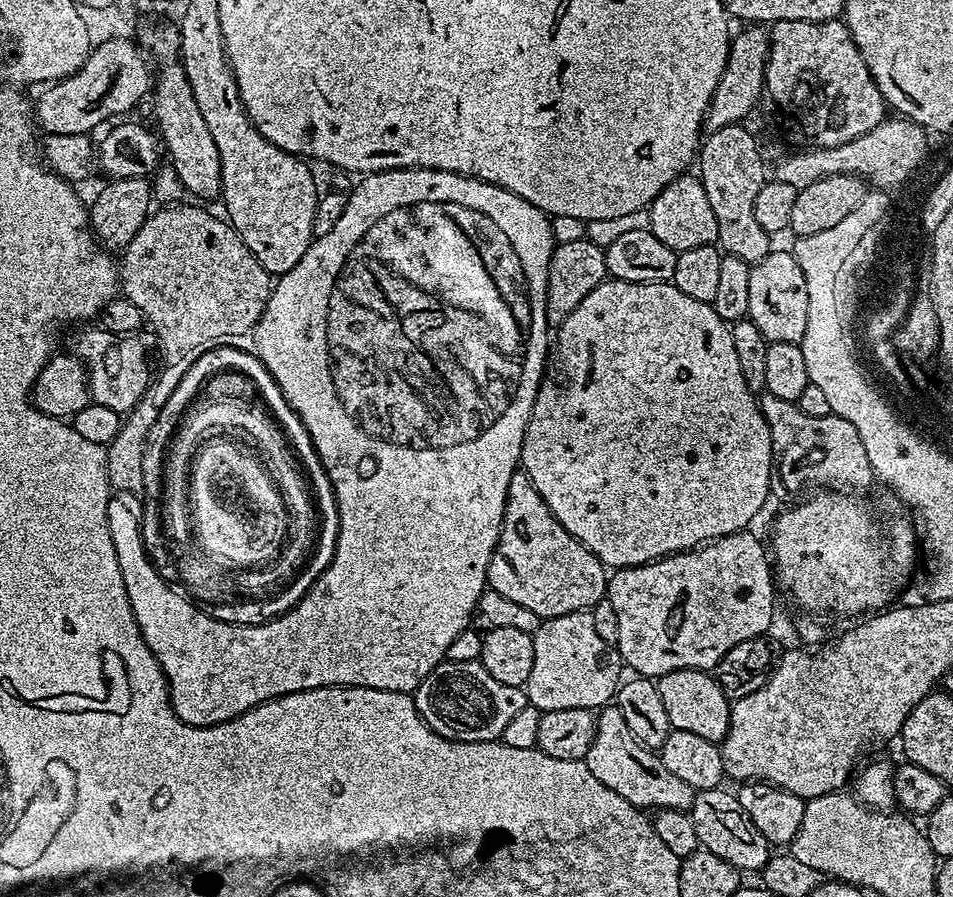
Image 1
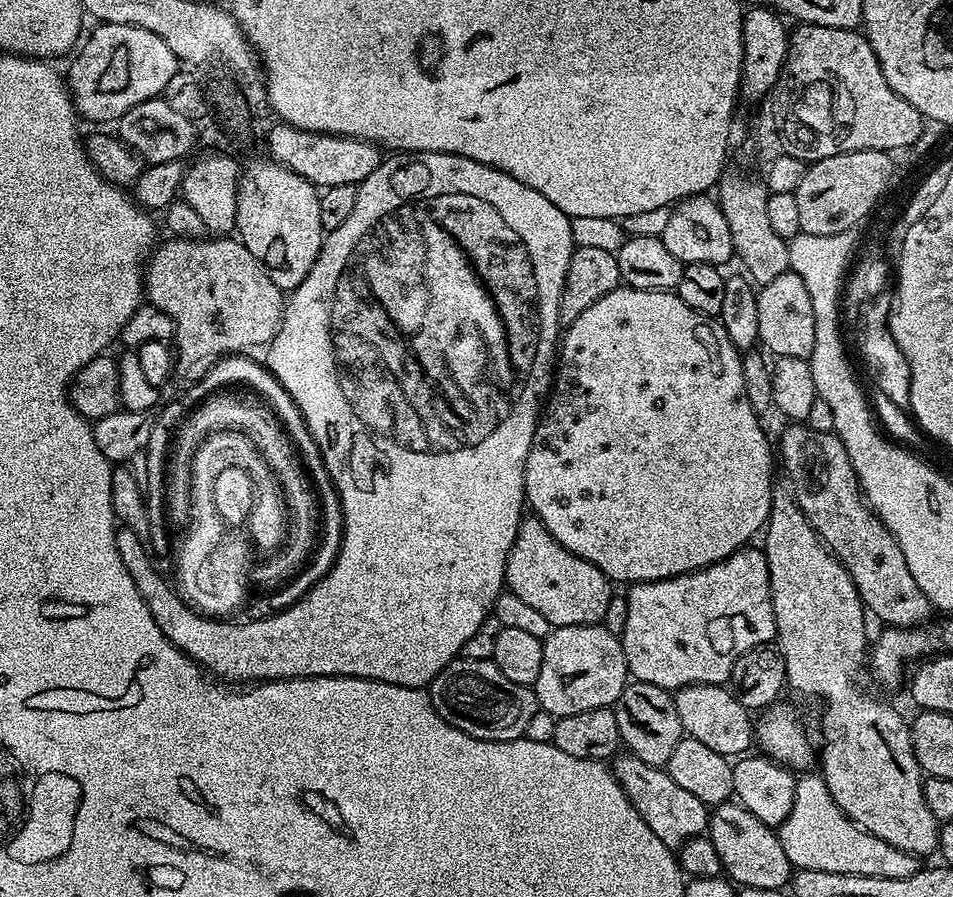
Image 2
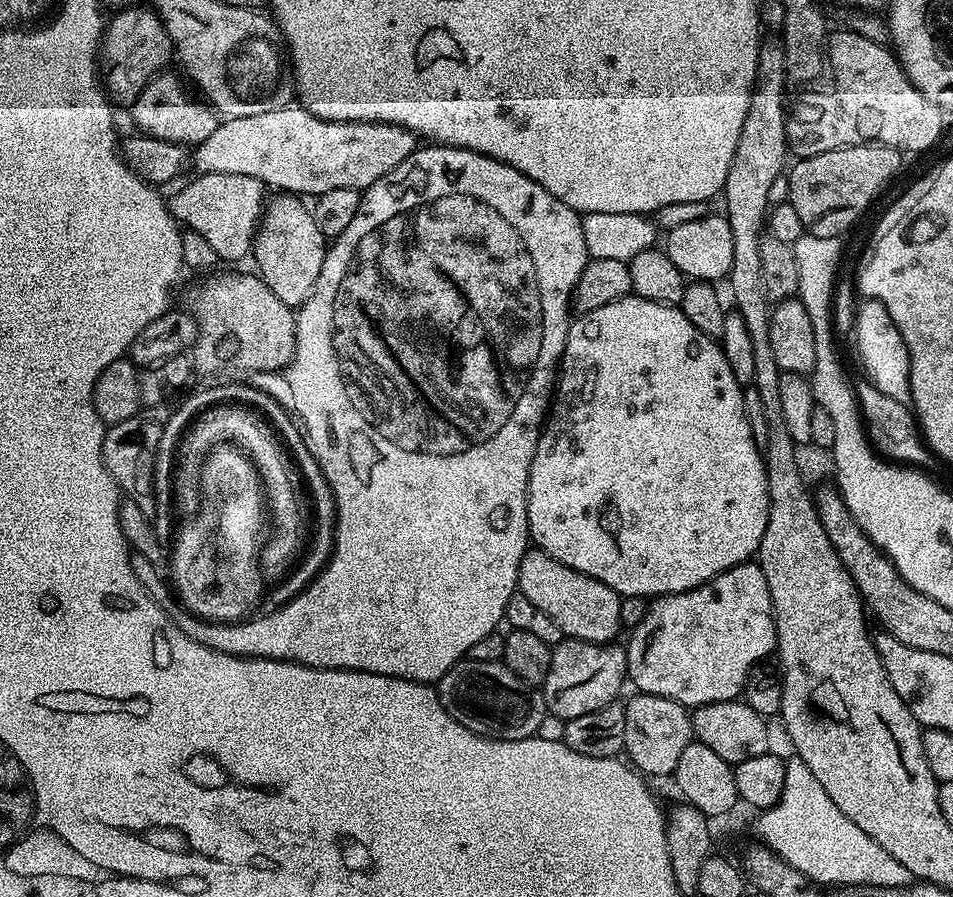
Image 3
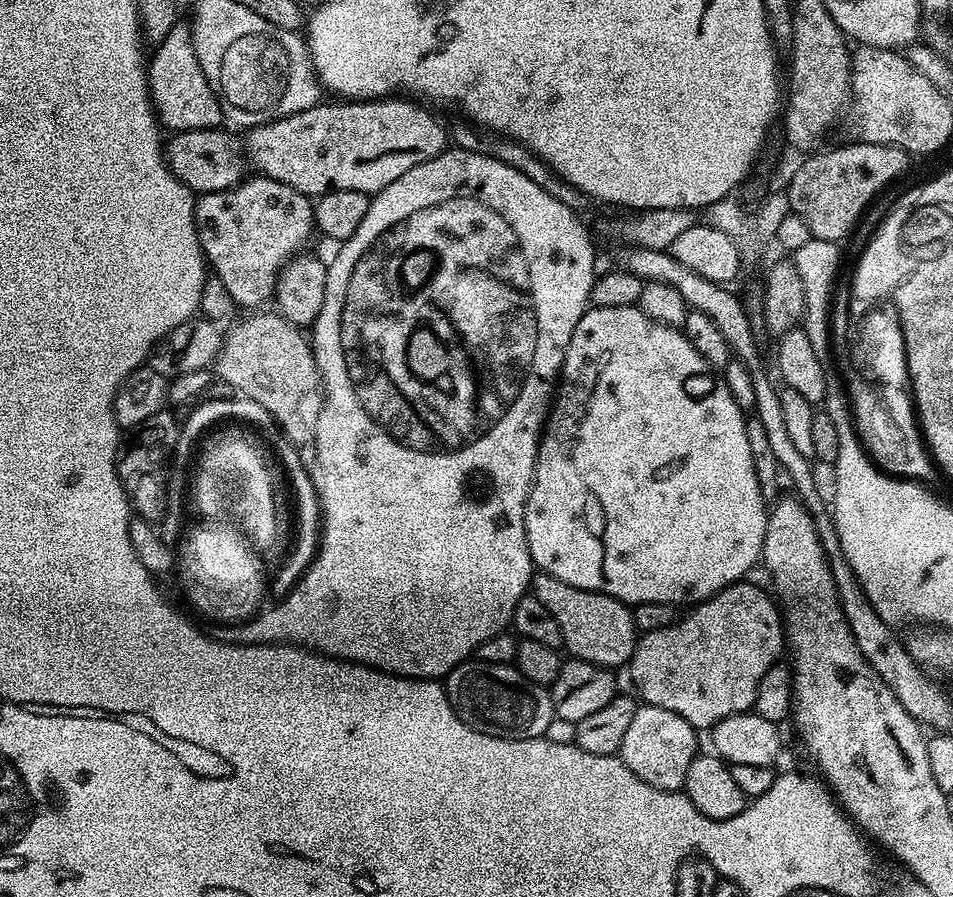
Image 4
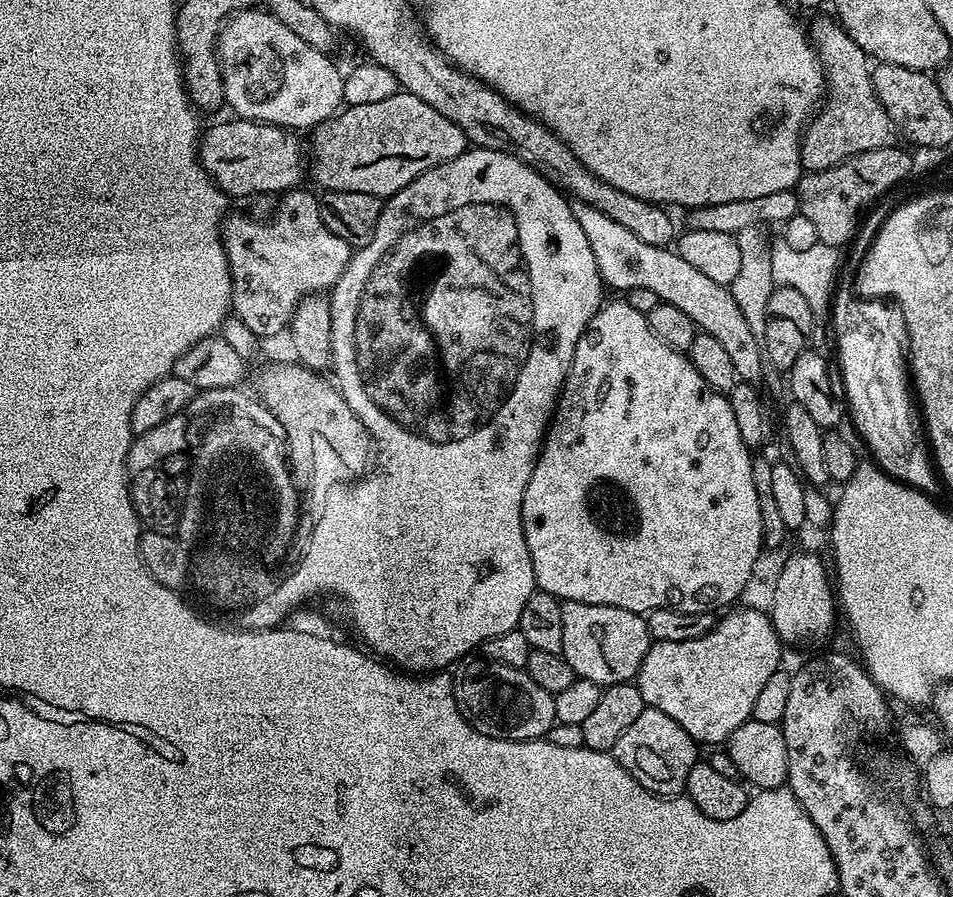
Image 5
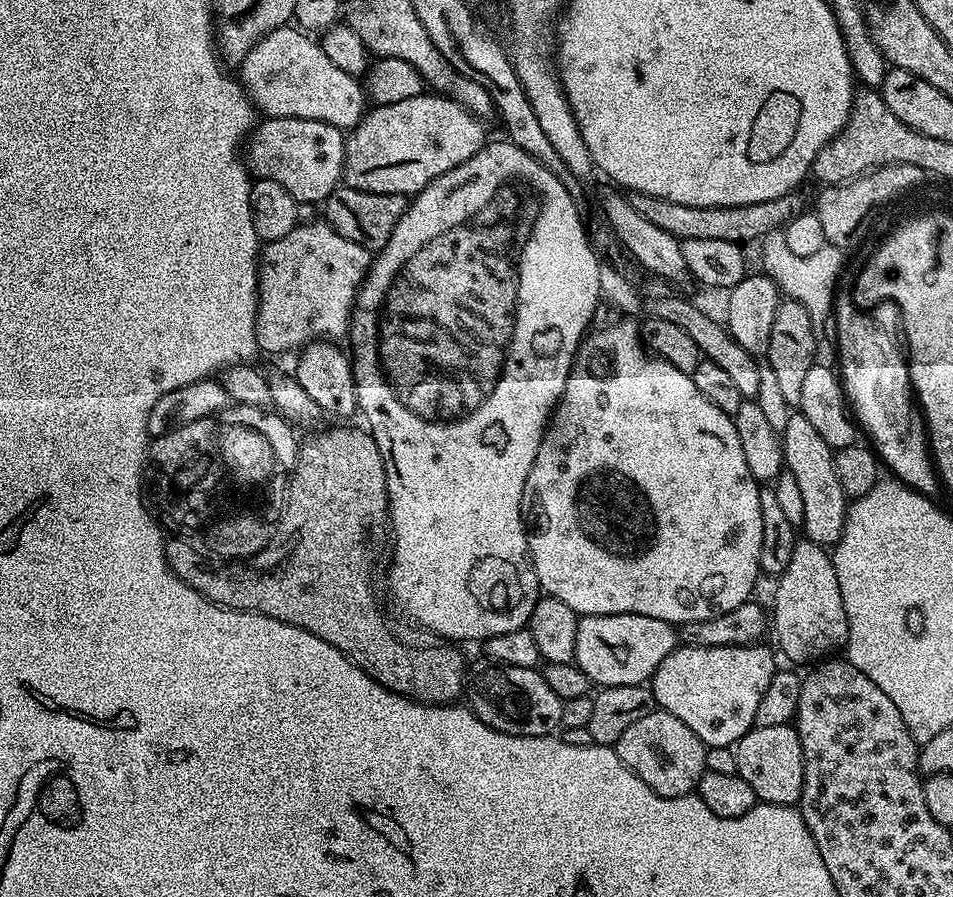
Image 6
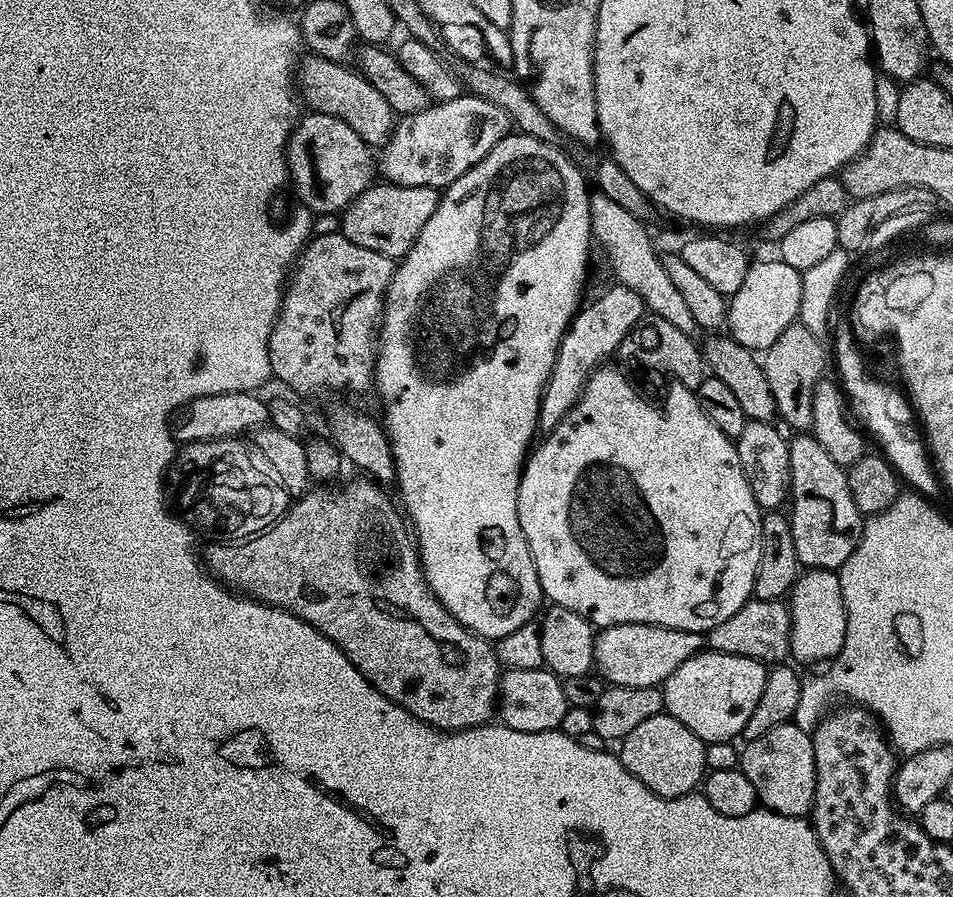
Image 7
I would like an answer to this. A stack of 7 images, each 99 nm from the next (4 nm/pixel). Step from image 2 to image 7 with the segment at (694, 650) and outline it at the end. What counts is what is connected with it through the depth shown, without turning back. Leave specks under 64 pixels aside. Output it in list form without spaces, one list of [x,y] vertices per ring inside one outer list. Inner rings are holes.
[[[702,650],[691,656],[670,678],[664,681],[662,691],[667,715],[678,718],[682,726],[708,744],[735,741],[746,726],[746,718],[754,714],[758,698],[762,698],[762,686],[766,686],[768,668],[754,658],[739,657]]]

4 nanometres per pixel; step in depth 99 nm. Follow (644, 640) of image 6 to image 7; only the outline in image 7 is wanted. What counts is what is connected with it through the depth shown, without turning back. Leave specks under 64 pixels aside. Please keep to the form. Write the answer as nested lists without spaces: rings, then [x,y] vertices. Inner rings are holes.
[[[615,624],[595,633],[594,668],[609,685],[650,686],[655,688],[682,666],[691,656],[697,656],[705,647],[706,640],[699,632],[674,630],[653,624]]]

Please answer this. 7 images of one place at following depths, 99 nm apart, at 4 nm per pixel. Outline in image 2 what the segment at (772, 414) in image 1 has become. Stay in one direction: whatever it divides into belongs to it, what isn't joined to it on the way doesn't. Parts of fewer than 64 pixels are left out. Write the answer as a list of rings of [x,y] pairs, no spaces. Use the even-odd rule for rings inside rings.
[[[792,422],[787,427],[780,436],[778,460],[779,463],[780,460],[784,463],[792,496],[798,502],[802,514],[806,514],[806,518],[820,535],[820,539],[828,545],[829,552],[850,574],[865,609],[871,615],[873,612],[881,620],[881,625],[890,628],[914,628],[923,625],[933,615],[932,603],[926,598],[926,594],[922,594],[918,582],[914,582],[914,574],[910,574],[910,566],[906,566],[906,554],[902,554],[902,546],[898,546],[898,538],[890,534],[888,527],[876,517],[876,513],[864,499],[864,493],[860,491],[860,483],[854,474],[854,466],[850,462],[850,454],[846,454],[846,446],[842,446],[833,431],[816,432],[804,422]]]

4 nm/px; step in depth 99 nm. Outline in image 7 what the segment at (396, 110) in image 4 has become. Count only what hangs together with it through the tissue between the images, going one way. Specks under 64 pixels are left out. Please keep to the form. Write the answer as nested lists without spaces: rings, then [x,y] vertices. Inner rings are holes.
[[[461,94],[450,101],[432,102],[427,108],[395,121],[391,136],[379,149],[378,172],[390,184],[443,190],[450,182],[462,178],[470,166],[482,162],[509,132],[506,110],[486,98]]]

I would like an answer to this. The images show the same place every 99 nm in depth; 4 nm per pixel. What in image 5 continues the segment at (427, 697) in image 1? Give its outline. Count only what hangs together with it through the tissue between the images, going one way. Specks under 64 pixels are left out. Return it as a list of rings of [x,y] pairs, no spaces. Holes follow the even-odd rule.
[[[487,658],[479,659],[469,659],[469,664],[450,680],[458,710],[464,715],[466,722],[470,722],[474,730],[499,740],[538,740],[547,737],[552,725],[557,723],[555,695],[542,690],[542,686],[538,686],[538,682],[534,682],[534,678],[530,678],[524,668],[511,668]]]

